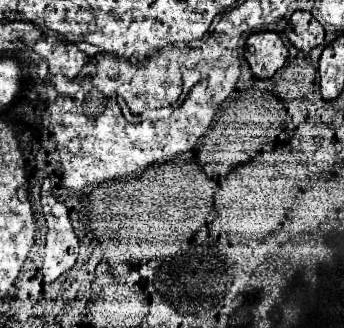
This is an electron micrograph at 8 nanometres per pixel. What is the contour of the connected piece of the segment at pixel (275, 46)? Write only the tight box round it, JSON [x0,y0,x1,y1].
[246,33,288,79]

